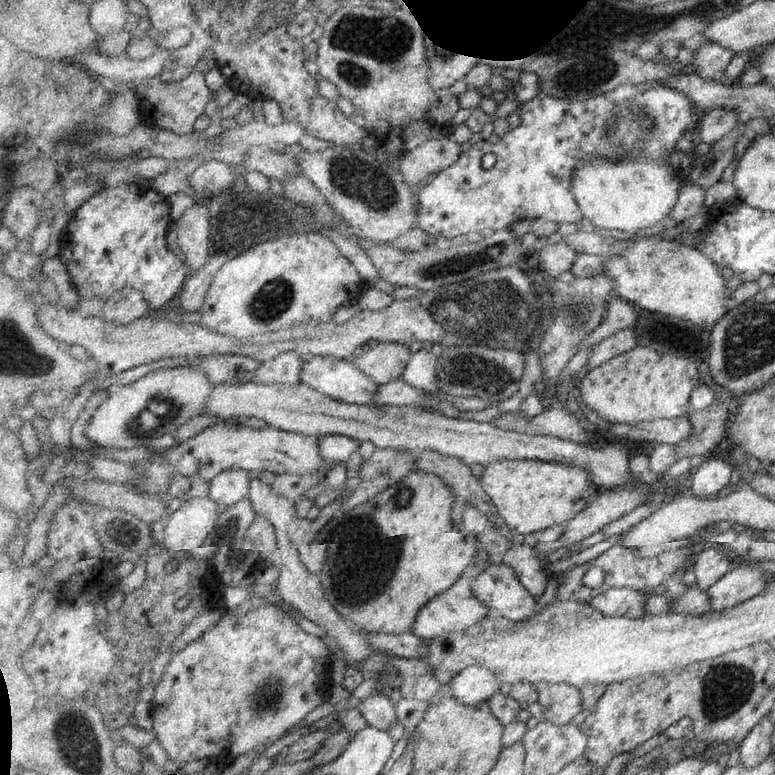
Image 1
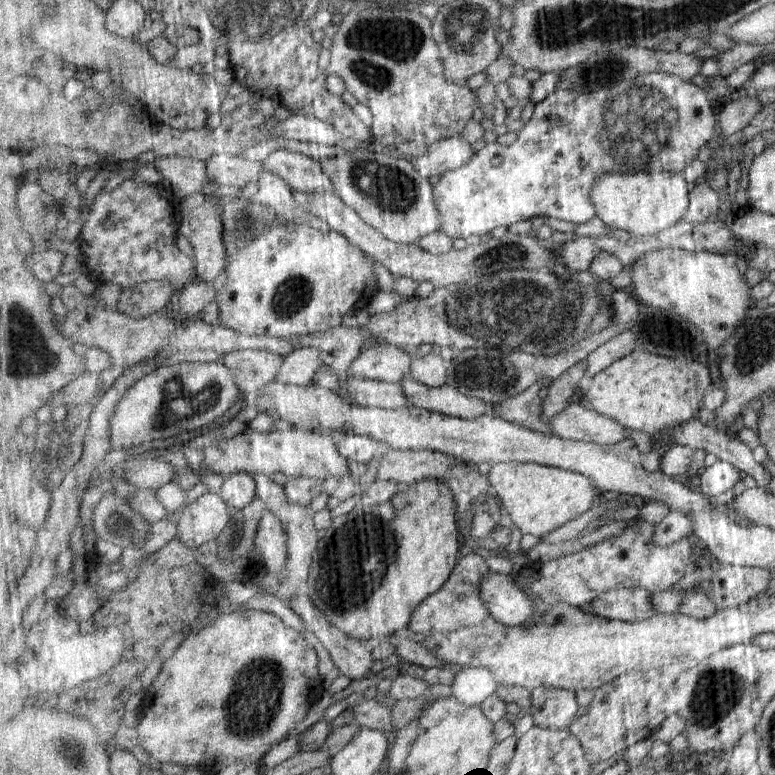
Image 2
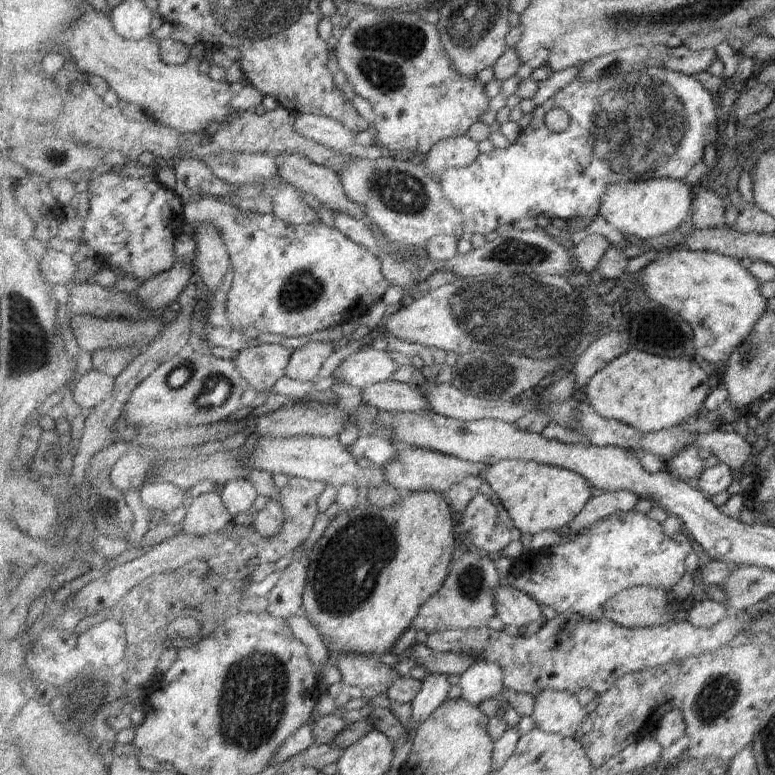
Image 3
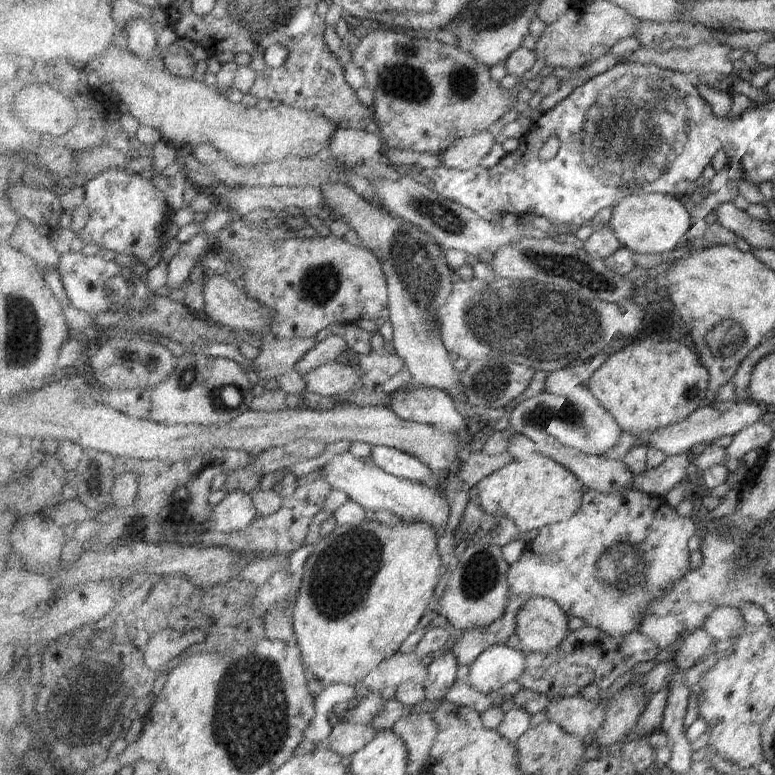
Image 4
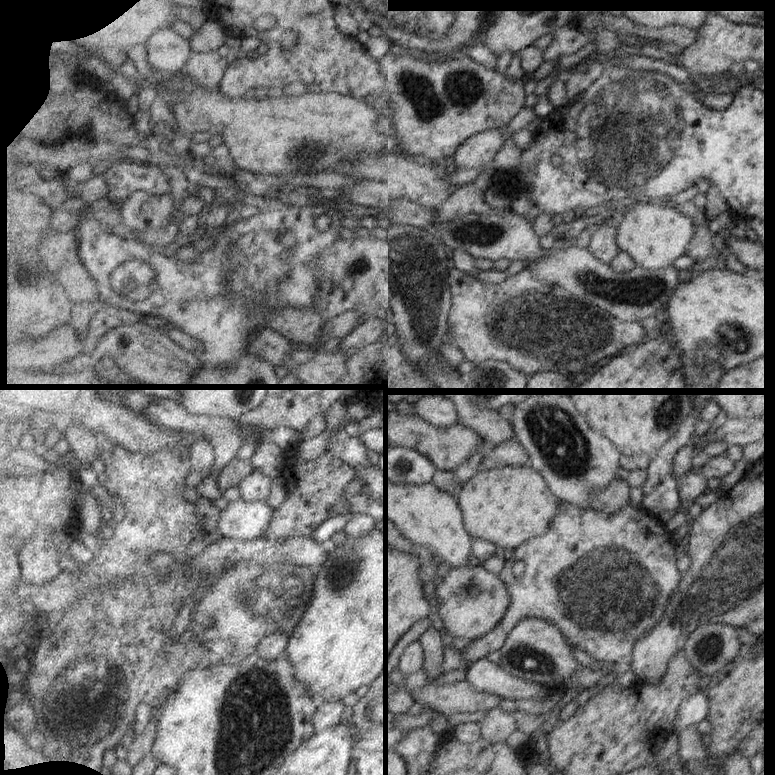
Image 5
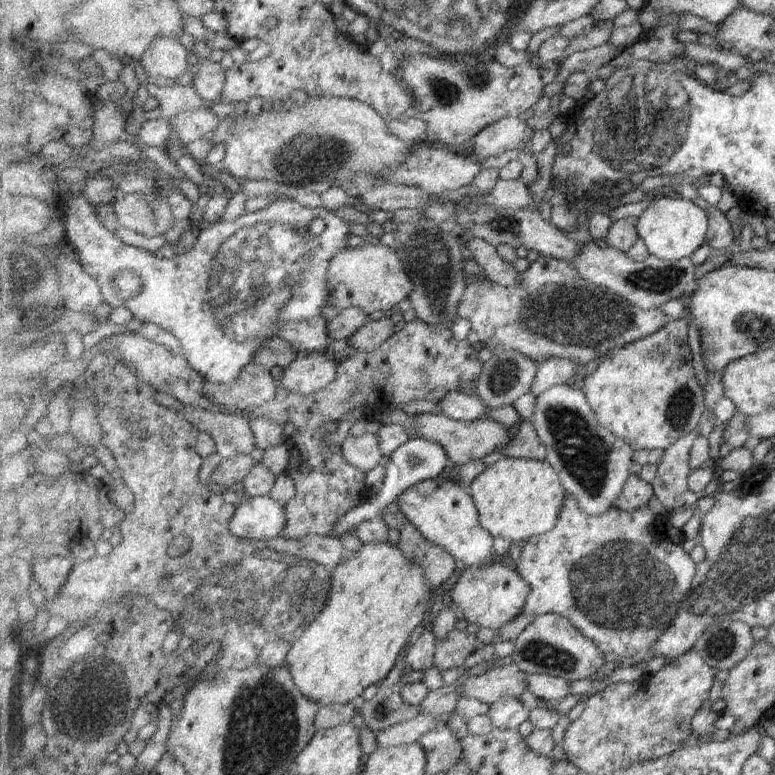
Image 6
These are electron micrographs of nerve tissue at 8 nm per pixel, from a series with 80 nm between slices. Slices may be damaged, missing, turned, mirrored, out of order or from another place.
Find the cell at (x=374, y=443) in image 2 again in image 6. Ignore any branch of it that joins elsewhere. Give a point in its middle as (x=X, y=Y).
(x=419, y=460)

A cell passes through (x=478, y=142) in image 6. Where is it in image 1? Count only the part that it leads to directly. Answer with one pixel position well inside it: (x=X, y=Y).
(x=434, y=157)

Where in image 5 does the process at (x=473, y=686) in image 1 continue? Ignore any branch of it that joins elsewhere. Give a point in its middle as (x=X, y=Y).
(x=485, y=677)

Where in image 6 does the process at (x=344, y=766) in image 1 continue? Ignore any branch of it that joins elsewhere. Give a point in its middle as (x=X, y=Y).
(x=390, y=772)

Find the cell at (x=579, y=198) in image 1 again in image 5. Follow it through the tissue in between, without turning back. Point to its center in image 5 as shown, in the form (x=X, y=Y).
(x=656, y=234)

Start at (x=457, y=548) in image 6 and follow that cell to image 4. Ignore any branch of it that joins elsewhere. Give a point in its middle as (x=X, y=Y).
(x=375, y=490)

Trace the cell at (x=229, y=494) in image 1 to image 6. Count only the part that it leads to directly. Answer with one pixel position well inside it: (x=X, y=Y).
(x=261, y=520)

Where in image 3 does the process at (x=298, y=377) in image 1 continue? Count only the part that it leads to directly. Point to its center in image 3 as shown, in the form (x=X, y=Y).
(x=306, y=364)

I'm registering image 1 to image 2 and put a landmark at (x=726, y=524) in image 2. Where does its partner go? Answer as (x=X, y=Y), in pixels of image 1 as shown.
(x=717, y=524)

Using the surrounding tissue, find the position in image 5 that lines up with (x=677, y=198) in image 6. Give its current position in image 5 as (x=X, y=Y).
(x=665, y=208)

